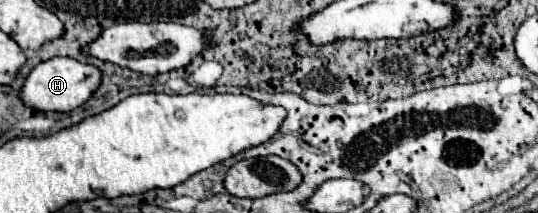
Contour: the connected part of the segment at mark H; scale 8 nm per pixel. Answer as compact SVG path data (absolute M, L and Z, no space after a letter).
M50 58L46 62L40 62L24 82L20 90L20 98L24 104L44 110L44 112L70 112L78 106L82 106L100 86L102 72L98 66L82 64L74 58Z

